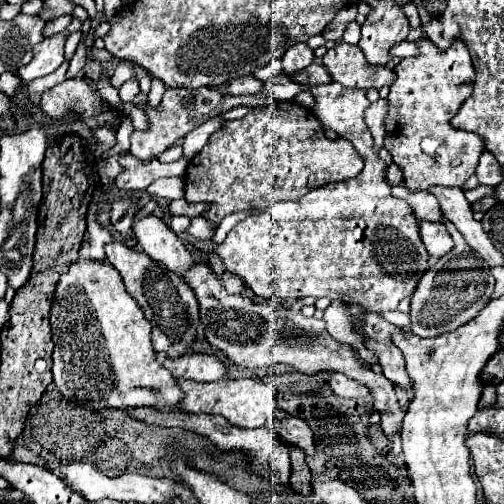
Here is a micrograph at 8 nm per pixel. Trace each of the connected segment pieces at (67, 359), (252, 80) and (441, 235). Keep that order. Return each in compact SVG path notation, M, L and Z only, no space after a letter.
M77 260L69 272L59 278L53 306L51 306L51 334L53 334L53 382L57 390L87 408L137 408L155 406L161 410L177 408L183 392L169 370L155 362L151 346L151 324L145 320L137 302L127 294L119 272L109 262Z
M243 76L243 78L237 78L237 80L233 80L231 84L229 84L229 88L227 88L227 92L231 94L231 96L241 96L241 94L257 94L259 90L261 90L261 86L263 86L263 82L261 80L257 80L255 76Z
M417 220L417 224L419 224L421 240L423 240L423 244L425 244L429 254L441 258L441 256L445 256L453 248L453 240L451 240L449 232L445 230L445 226L441 222Z

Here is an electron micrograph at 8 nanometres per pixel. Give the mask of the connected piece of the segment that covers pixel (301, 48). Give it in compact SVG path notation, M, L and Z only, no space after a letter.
M293 44L289 52L283 54L283 72L293 74L307 68L313 62L313 50L307 44Z

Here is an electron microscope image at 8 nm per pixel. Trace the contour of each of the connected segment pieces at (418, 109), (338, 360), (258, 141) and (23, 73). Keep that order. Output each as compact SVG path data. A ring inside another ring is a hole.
M427 36L417 40L417 48L421 50L419 56L413 58L401 58L401 62L395 66L397 80L391 84L389 92L389 114L385 118L385 128L387 128L387 138L385 138L385 148L391 152L393 162L403 170L405 176L405 186L409 190L427 190L433 184L441 186L463 186L465 180L475 172L477 160L481 152L485 150L485 140L479 134L465 132L451 128L451 118L457 114L469 92L473 90L473 80L475 80L475 70L471 64L471 56L463 40L453 40L453 44L445 50L435 46ZM423 138L435 140L435 150L425 152L421 142Z
M193 262L185 270L185 280L189 282L199 300L205 338L209 340L211 346L223 350L235 364L245 368L287 364L303 374L319 374L323 370L343 372L345 376L365 384L373 392L375 408L379 412L391 414L391 418L381 420L381 428L387 436L391 436L395 430L401 428L405 408L399 406L393 384L383 374L375 374L371 368L359 362L355 350L349 344L331 338L323 320L305 318L301 312L293 312L289 308L281 308L277 312L275 308L267 304L255 304L245 296L227 294L227 290L217 282L215 274L211 274L209 266L201 262Z
M277 102L275 106L265 106L251 110L245 118L227 122L221 130L209 136L207 146L189 162L185 176L185 200L187 202L209 202L213 204L203 216L213 224L219 224L223 216L255 208L255 212L263 212L269 204L281 200L297 200L309 190L355 178L363 170L363 156L355 150L355 146L347 138L327 138L321 122L313 116L311 110L295 104L295 102Z
M59 34L59 36L45 38L41 44L37 44L37 48L33 48L33 60L27 66L21 66L19 78L23 78L25 82L31 82L35 78L55 72L63 62L65 38L67 38L65 34Z

